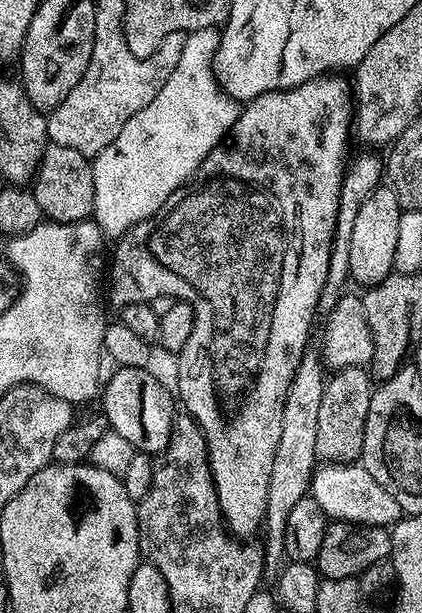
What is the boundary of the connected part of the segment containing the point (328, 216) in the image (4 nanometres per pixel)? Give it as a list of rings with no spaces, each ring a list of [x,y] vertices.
[[[346,77],[314,78],[288,90],[265,92],[261,96],[250,99],[240,109],[239,119],[233,124],[233,128],[226,138],[215,146],[213,152],[209,152],[209,156],[203,161],[201,178],[204,178],[204,182],[192,194],[184,193],[182,195],[184,198],[179,203],[176,201],[158,219],[159,226],[154,226],[156,223],[151,220],[139,222],[114,243],[115,255],[111,258],[111,298],[116,302],[116,307],[122,308],[138,302],[151,304],[157,298],[173,298],[187,302],[192,306],[195,316],[203,316],[203,318],[207,318],[205,322],[211,322],[211,328],[213,328],[211,336],[205,336],[205,342],[203,342],[203,360],[207,360],[207,364],[209,364],[213,408],[217,410],[217,416],[221,416],[223,424],[233,424],[237,418],[243,418],[245,406],[261,390],[269,392],[269,386],[271,386],[271,390],[275,390],[275,384],[271,384],[271,382],[275,382],[275,368],[279,366],[277,362],[281,360],[281,366],[283,366],[283,350],[275,352],[275,348],[271,348],[271,338],[275,338],[275,334],[303,334],[308,339],[312,337],[311,321],[314,320],[315,314],[317,315],[319,297],[322,296],[322,290],[325,288],[329,276],[338,204],[341,200],[344,171],[349,166],[347,141],[352,141],[353,138],[353,86],[348,79],[346,82],[343,78]]]

